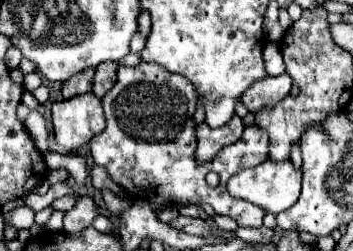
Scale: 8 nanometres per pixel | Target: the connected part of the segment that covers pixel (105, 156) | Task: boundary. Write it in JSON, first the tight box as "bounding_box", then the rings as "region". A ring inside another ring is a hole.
{"bounding_box":[89,63,267,227],"region":[[[139,63],[137,67],[121,67],[117,83],[103,97],[103,109],[107,127],[89,141],[91,157],[97,165],[103,165],[113,183],[135,199],[147,199],[161,207],[179,205],[209,205],[217,215],[227,215],[239,223],[239,227],[261,227],[265,211],[235,199],[227,191],[227,181],[241,169],[263,163],[267,155],[267,131],[261,127],[247,125],[245,133],[235,145],[223,147],[209,163],[197,163],[195,147],[195,113],[197,91],[195,85],[183,75],[175,75],[157,63]],[[207,171],[219,175],[219,185],[209,187],[205,183]]]}

